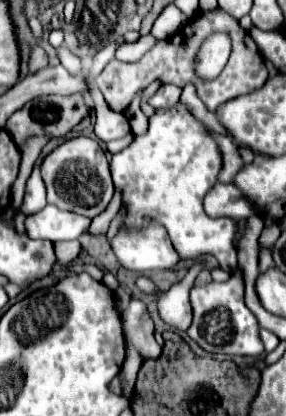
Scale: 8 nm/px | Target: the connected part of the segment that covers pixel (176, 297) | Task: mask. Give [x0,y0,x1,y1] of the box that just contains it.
[158,262,204,330]

